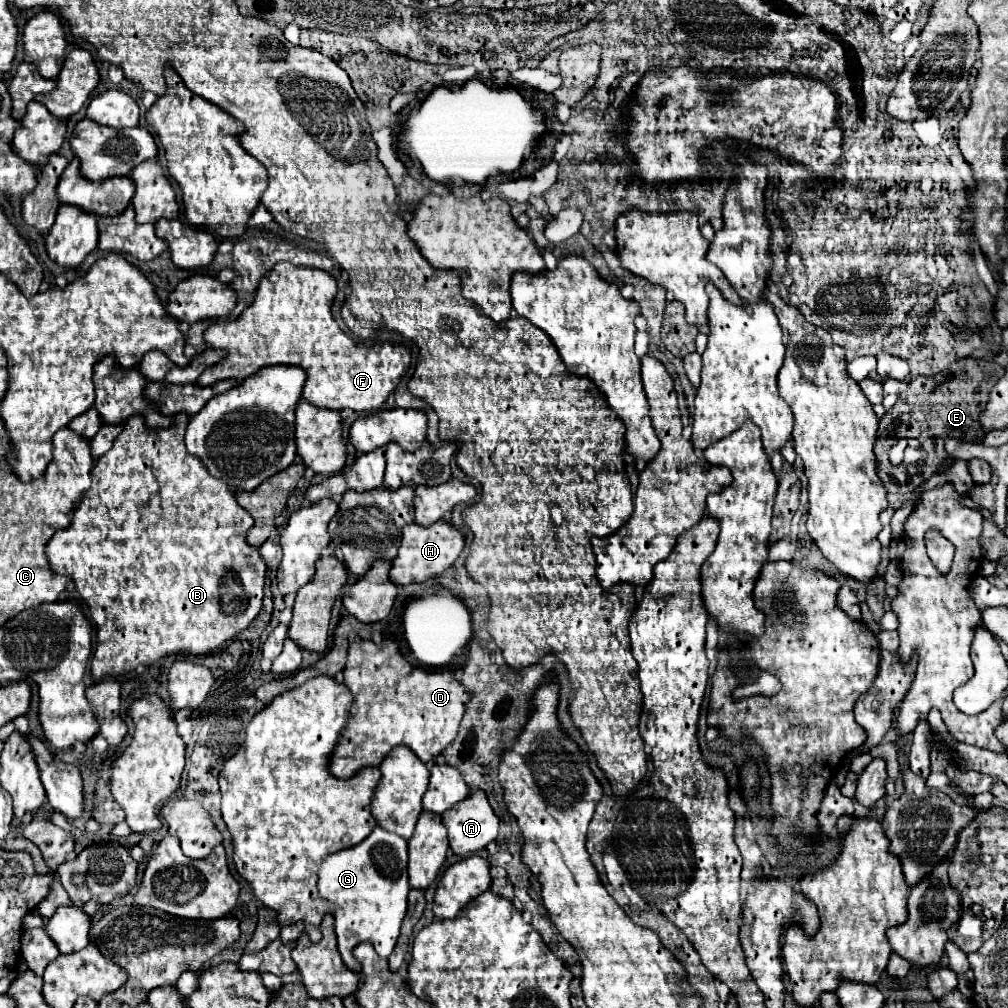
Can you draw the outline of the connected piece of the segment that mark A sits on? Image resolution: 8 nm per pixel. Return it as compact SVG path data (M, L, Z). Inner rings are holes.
M473 790L461 804L449 808L443 814L443 824L449 830L449 846L457 856L483 850L499 832L499 816L481 790Z

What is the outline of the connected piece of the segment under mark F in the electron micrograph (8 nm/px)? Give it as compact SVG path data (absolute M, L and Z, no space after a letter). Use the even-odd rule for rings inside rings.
M291 262L275 264L259 282L255 302L247 310L243 310L243 314L237 320L213 322L207 328L205 342L213 348L227 350L227 358L207 368L197 380L197 384L211 386L213 382L225 378L237 378L239 382L243 382L249 376L249 372L253 374L265 366L295 364L307 370L307 382L303 388L303 398L307 402L331 410L343 410L343 408L351 408L357 412L379 410L391 396L391 392L397 388L401 378L407 374L407 370L411 368L413 360L411 348L393 342L355 342L339 328L339 324L331 314L335 294L337 294L337 280L329 272L309 266L295 266Z

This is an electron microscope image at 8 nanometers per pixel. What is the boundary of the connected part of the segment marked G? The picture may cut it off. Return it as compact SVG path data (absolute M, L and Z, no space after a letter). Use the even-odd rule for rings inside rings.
M377 826L361 844L329 854L321 862L317 872L317 892L319 898L327 902L327 913L333 912L335 916L339 952L353 972L361 970L361 964L353 956L353 948L359 942L373 942L375 952L383 958L387 958L395 948L407 912L407 860L407 840Z

